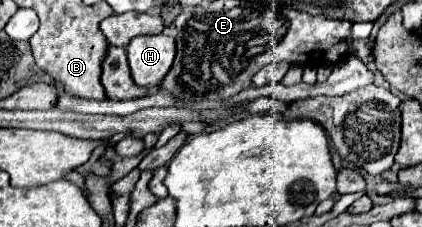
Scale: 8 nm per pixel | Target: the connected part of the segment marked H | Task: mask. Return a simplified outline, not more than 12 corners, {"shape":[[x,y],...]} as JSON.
{"shape":[[167,34],[133,38],[135,84],[155,88],[173,64]]}

